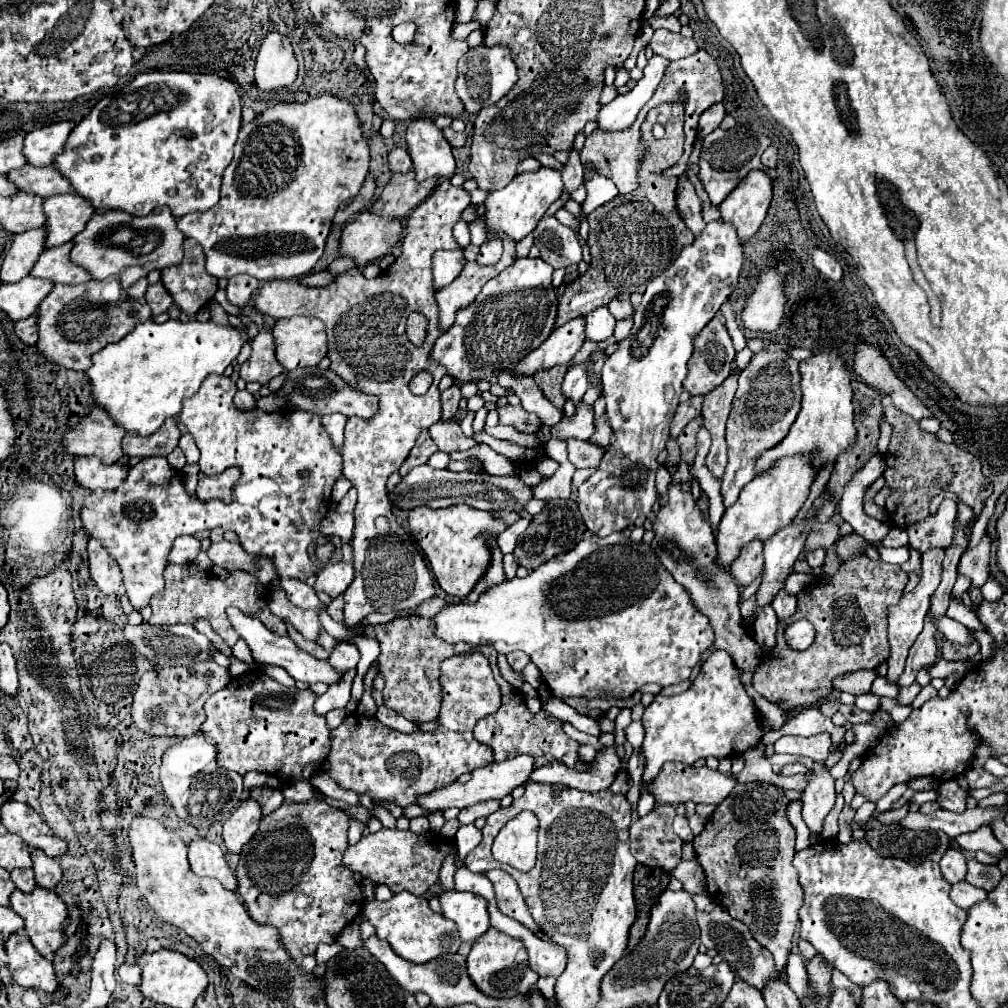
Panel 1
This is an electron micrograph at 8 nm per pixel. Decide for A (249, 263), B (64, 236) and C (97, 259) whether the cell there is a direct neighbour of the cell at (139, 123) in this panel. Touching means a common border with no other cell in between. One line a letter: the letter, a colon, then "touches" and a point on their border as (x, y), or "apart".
A: touches (221, 182)
B: touches (85, 199)
C: touches (138, 215)

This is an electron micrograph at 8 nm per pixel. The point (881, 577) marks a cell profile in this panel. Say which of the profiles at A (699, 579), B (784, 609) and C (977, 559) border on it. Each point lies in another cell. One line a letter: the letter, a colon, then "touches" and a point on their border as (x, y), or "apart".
A: touches (761, 667)
B: touches (794, 611)
C: apart

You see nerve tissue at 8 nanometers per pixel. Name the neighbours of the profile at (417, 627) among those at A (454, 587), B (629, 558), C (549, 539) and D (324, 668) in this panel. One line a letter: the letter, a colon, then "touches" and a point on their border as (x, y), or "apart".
A: apart
B: touches (444, 641)
C: apart
D: apart

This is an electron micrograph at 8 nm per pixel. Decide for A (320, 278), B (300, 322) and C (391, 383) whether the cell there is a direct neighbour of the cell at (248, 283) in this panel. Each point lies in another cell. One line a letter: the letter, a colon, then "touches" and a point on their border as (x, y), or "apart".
A: apart
B: apart
C: touches (255, 292)

